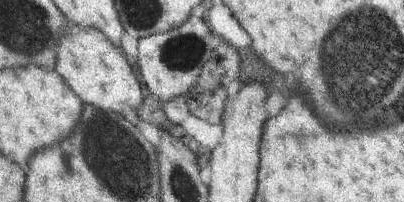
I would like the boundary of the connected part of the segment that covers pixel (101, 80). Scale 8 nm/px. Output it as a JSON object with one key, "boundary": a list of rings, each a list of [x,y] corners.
{"boundary":[[[69,22],[68,34],[59,42],[61,44],[57,44],[57,48],[61,48],[61,58],[59,58],[61,64],[57,64],[55,70],[84,104],[99,108],[103,112],[109,110],[119,116],[125,112],[125,108],[137,110],[137,106],[143,100],[139,82],[133,70],[129,68],[129,64],[125,62],[122,50],[115,48],[103,32]]]}

